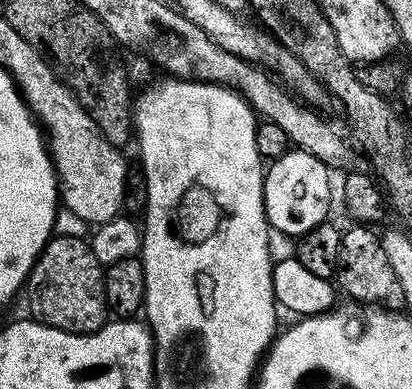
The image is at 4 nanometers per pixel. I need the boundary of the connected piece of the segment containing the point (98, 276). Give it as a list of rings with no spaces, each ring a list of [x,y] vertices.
[[[62,235],[49,238],[44,250],[32,265],[28,273],[26,294],[28,290],[28,310],[33,319],[50,328],[58,328],[62,332],[71,334],[93,334],[95,330],[103,328],[110,311],[104,295],[105,267],[95,258],[91,245],[83,238]]]

